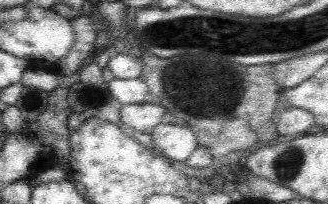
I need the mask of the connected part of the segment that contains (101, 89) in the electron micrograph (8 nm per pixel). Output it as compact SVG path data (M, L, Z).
M85 63L78 71L80 80L69 87L67 103L71 112L83 112L86 118L105 118L111 124L119 124L122 105L109 91L105 79L99 82L99 68Z

